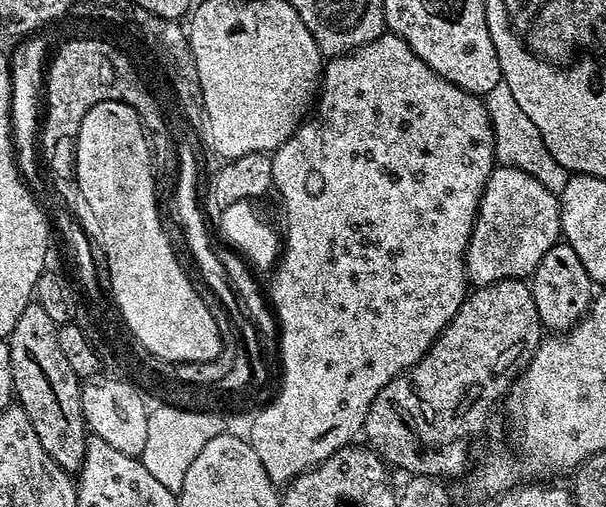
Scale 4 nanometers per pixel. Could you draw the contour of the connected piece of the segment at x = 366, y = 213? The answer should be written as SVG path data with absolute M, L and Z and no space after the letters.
M386 33L367 45L348 51L346 55L332 56L324 64L314 111L283 145L272 152L270 159L273 184L283 199L287 227L283 254L271 283L271 295L269 293L279 327L281 323L281 392L254 417L247 438L255 453L259 453L259 461L263 461L263 469L267 469L267 477L271 477L273 484L288 485L294 477L318 467L339 449L350 446L356 435L358 438L362 434L371 401L375 401L377 394L396 375L404 375L410 367L414 367L429 352L451 317L459 313L467 298L465 250L473 232L473 223L477 220L477 206L481 203L485 182L497 163L497 154L491 117L485 108L484 98L459 89L459 85L447 81L435 73L435 69L428 67L409 48L407 41Z

